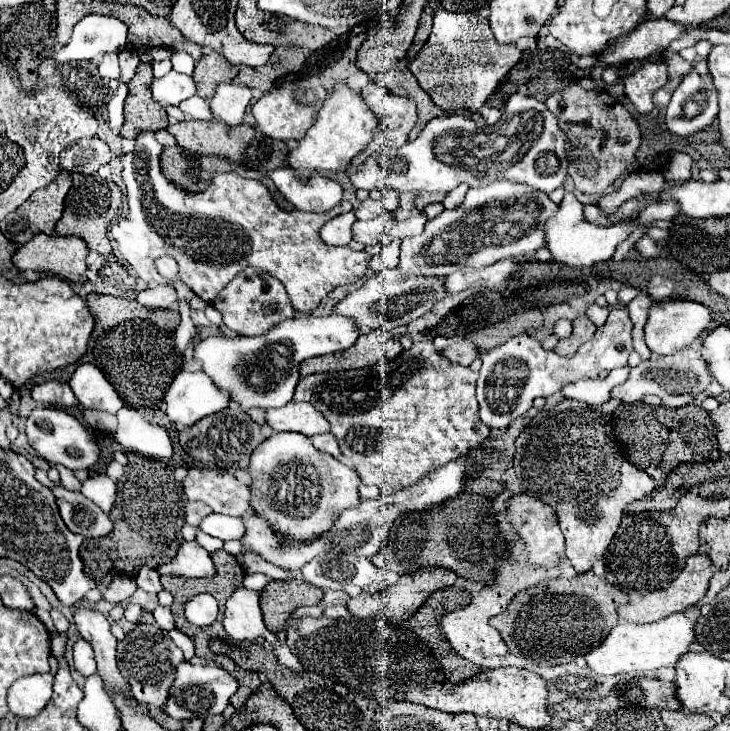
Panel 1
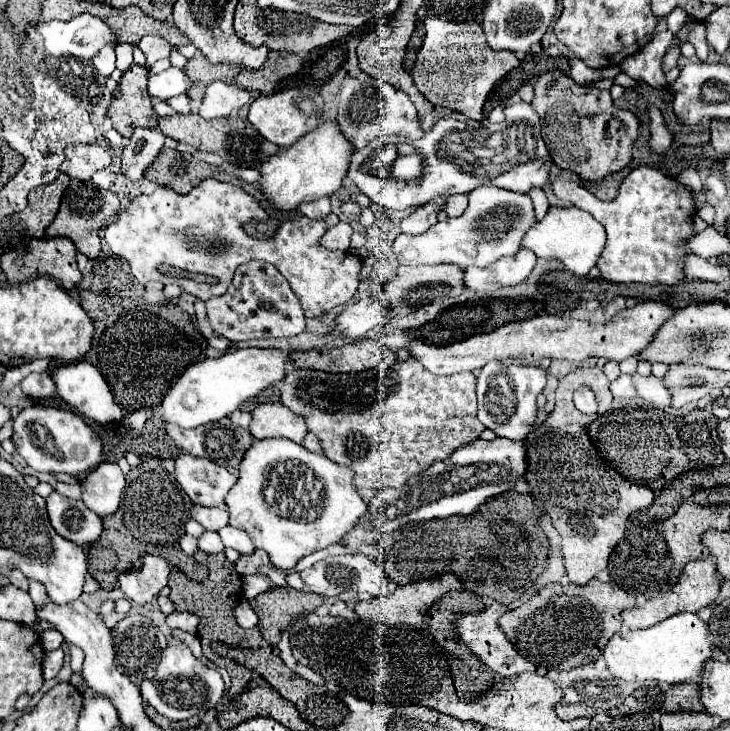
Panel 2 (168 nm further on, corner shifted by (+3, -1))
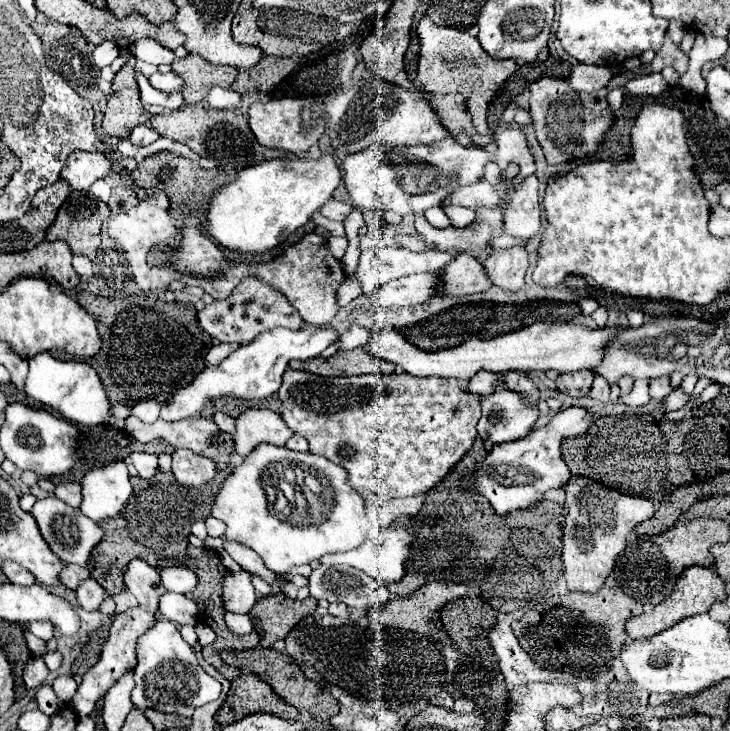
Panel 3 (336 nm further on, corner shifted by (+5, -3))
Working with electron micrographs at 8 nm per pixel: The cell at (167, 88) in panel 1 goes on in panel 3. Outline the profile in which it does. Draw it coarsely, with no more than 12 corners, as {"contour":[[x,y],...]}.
{"contour":[[174,72],[148,76],[162,92],[178,92],[184,80]]}

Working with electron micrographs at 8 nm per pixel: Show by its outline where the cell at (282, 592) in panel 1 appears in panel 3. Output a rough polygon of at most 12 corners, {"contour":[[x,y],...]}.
{"contour":[[282,592],[258,598],[250,610],[260,644],[272,648],[316,600]]}

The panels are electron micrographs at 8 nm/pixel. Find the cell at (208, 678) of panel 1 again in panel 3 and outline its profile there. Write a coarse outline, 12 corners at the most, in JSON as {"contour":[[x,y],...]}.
{"contour":[[172,622],[138,640],[132,704],[178,714],[220,696]]}

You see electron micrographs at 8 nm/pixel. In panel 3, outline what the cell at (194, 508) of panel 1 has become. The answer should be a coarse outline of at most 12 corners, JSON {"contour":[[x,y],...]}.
{"contour":[[214,516],[206,522],[208,536],[222,536],[224,522]]}

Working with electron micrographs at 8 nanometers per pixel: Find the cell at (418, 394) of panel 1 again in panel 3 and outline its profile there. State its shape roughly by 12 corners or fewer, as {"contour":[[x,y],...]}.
{"contour":[[286,370],[282,418],[358,492],[472,448],[462,380]]}

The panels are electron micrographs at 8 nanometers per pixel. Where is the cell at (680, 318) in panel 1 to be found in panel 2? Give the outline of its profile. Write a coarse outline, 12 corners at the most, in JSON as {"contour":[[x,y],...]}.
{"contour":[[638,302],[606,324],[562,316],[510,322],[448,346],[412,340],[432,374],[488,360],[624,360],[674,314]]}

